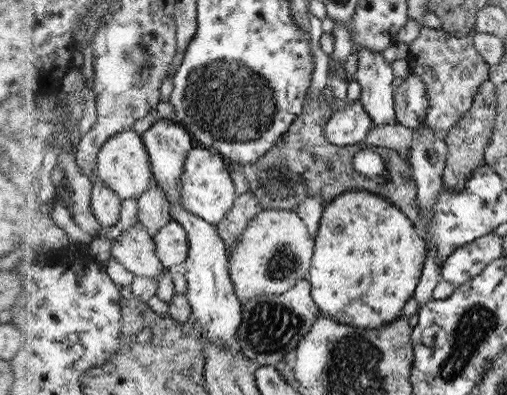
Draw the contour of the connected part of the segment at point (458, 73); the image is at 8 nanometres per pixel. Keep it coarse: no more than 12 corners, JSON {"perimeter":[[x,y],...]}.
{"perimeter":[[423,25],[409,69],[425,123],[444,134],[471,110],[491,65],[472,33]]}

